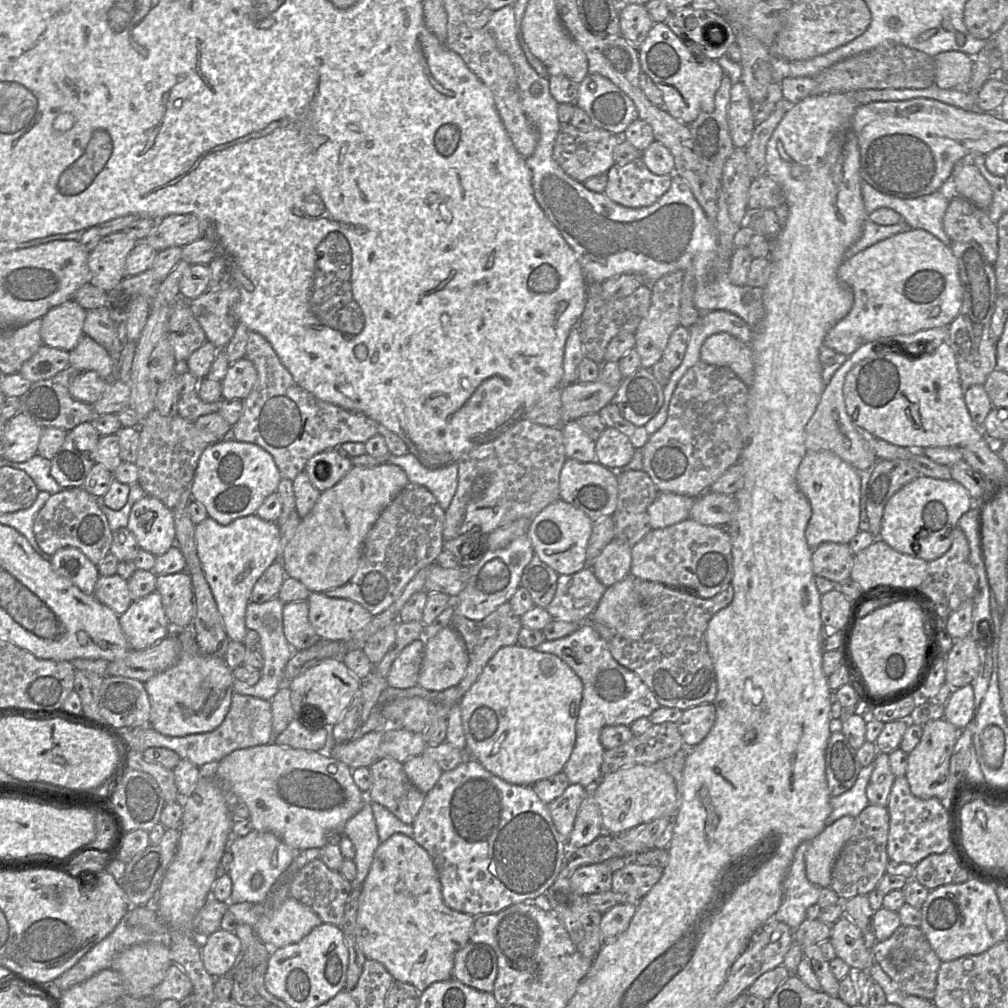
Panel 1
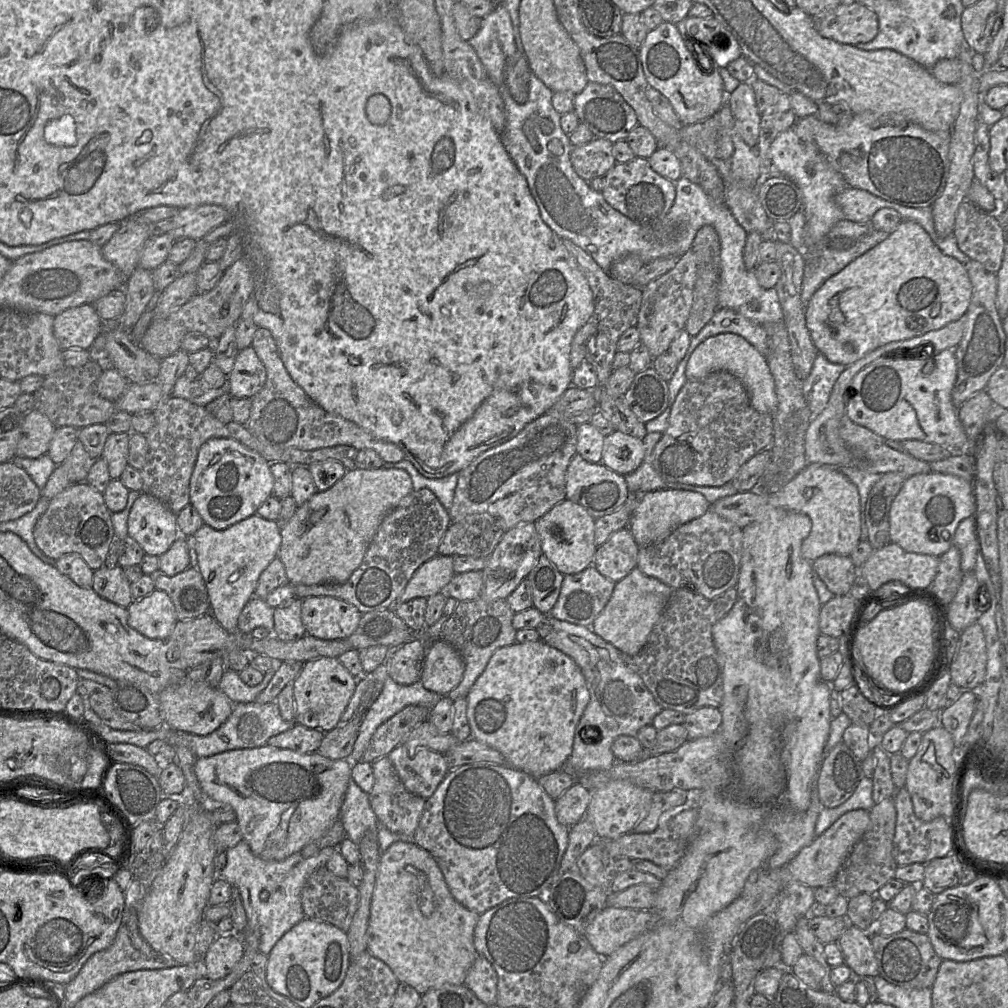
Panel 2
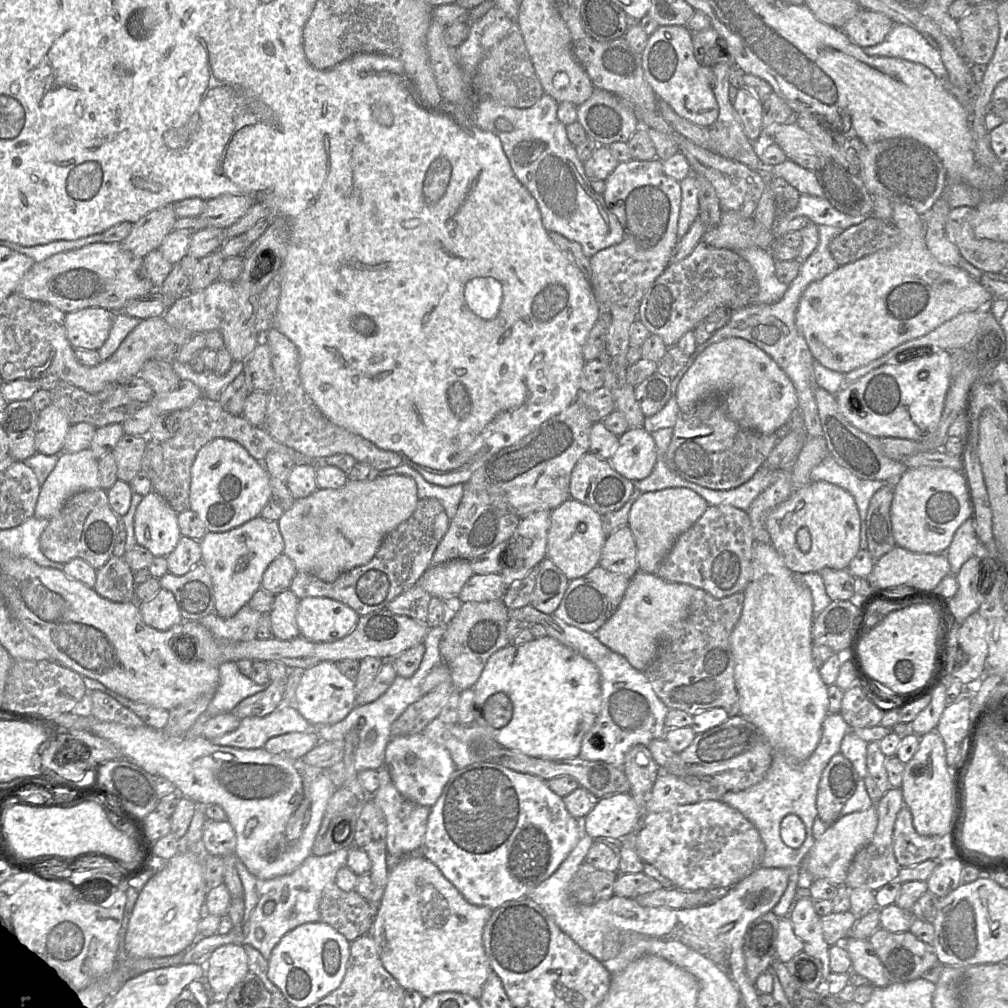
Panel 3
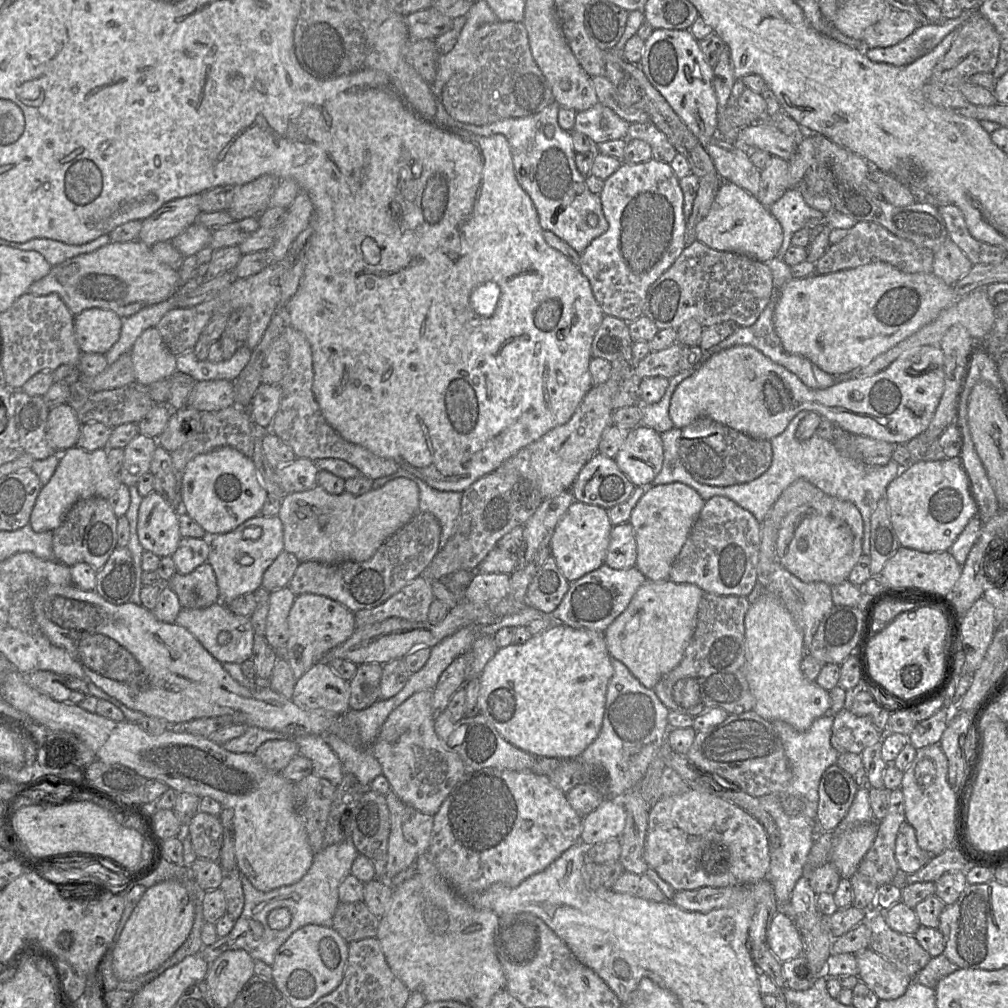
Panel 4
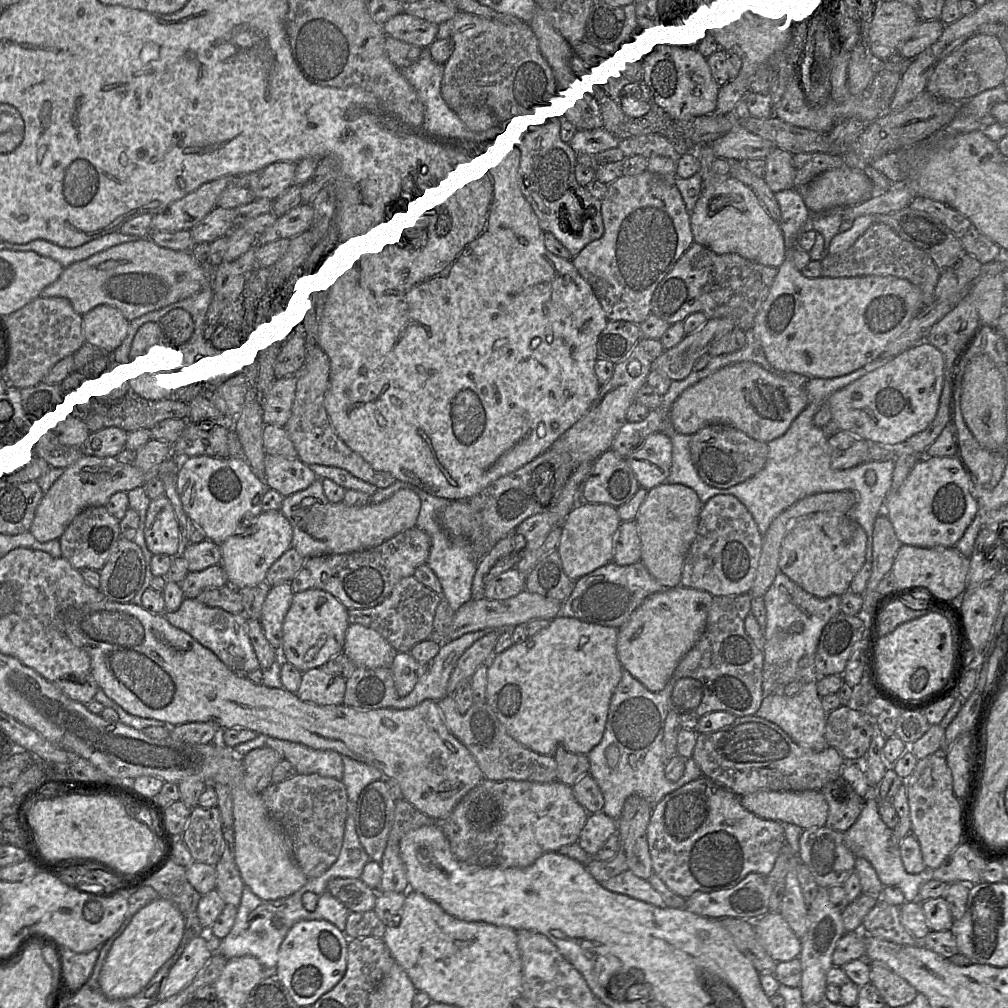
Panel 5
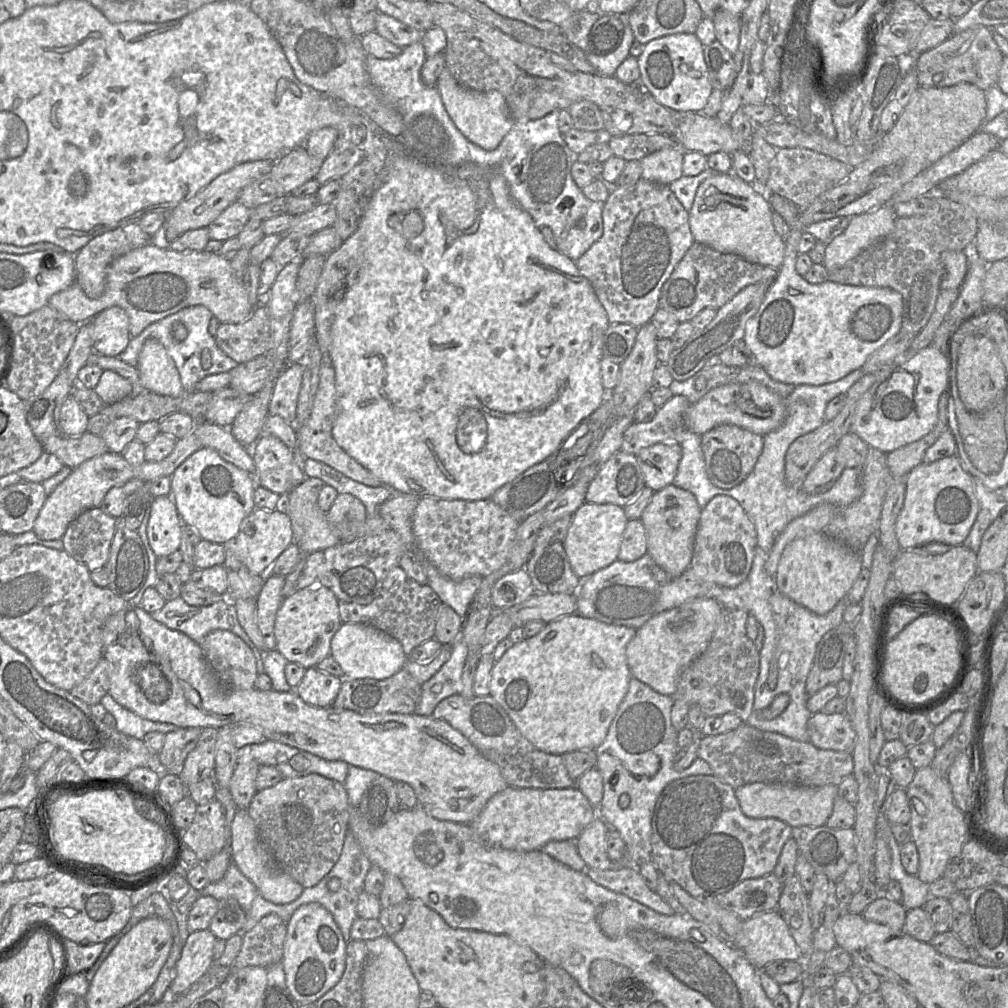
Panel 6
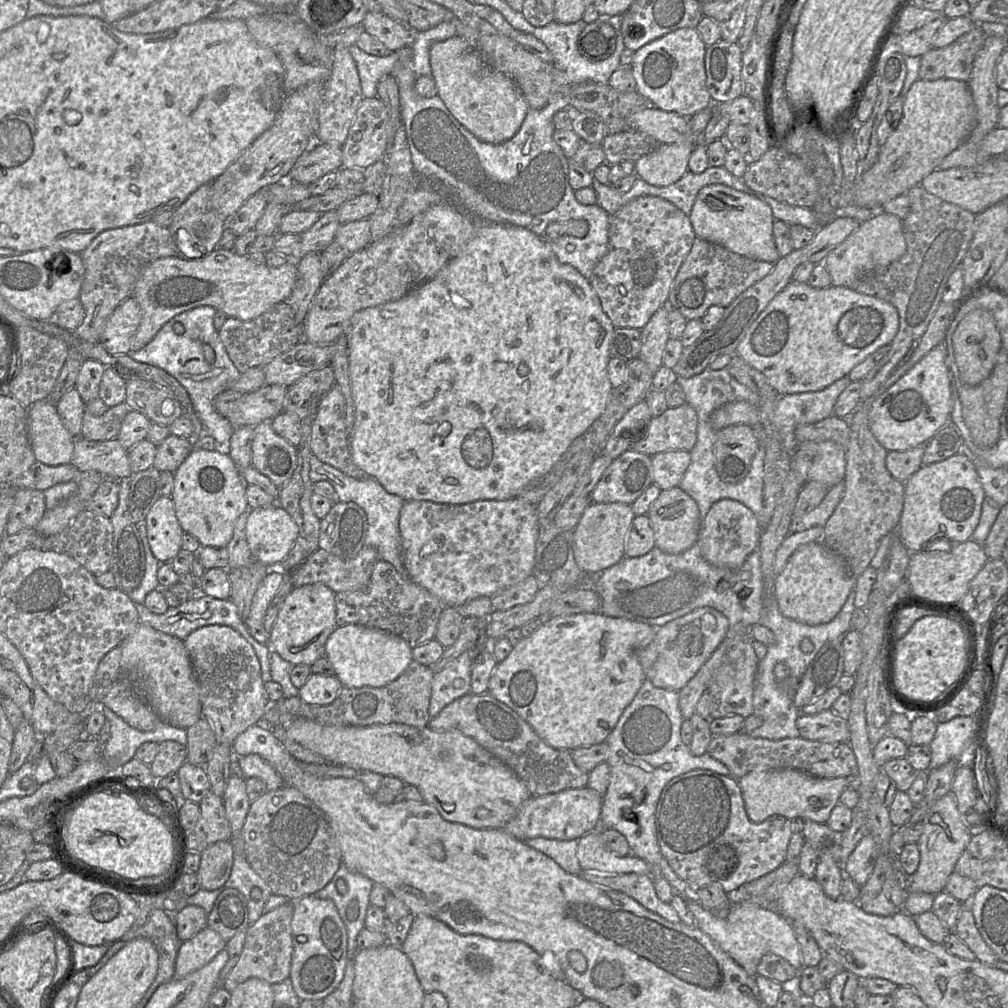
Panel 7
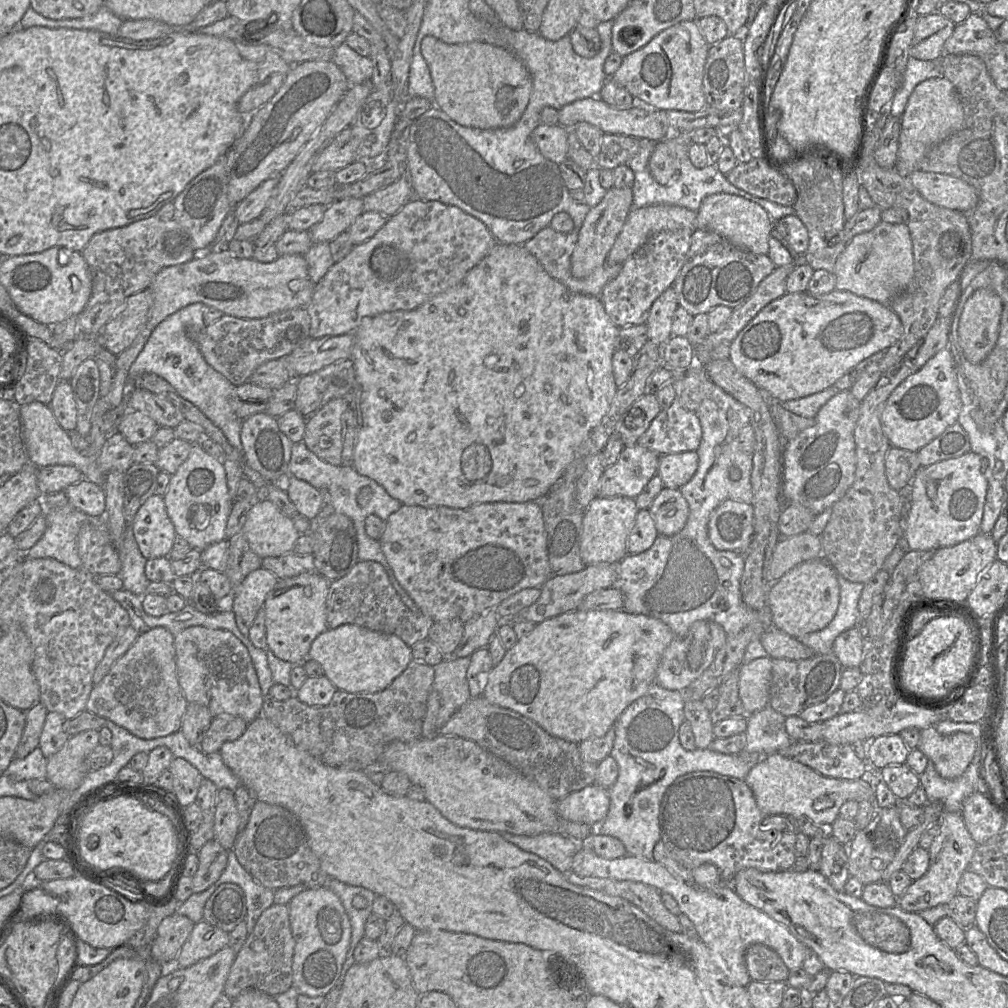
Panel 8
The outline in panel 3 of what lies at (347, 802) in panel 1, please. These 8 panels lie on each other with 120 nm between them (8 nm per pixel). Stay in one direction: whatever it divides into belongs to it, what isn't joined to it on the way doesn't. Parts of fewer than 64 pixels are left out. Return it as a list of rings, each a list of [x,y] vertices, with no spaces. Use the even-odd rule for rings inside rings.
[[[94,720],[90,731],[116,745],[122,758],[153,776],[162,776],[171,781],[180,796],[191,799],[197,805],[221,806],[235,830],[235,855],[255,877],[267,880],[291,874],[312,855],[328,802],[337,790],[329,776],[329,769],[310,766],[303,759],[289,759],[271,754],[264,748],[218,746],[203,735],[194,739],[169,739],[162,730],[148,726],[128,727],[115,722]]]

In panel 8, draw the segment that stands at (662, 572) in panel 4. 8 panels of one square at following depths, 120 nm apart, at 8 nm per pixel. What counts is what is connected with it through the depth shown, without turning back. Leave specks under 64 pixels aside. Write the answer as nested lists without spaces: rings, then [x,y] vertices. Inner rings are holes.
[[[665,487],[654,499],[649,511],[658,533],[673,536],[685,526],[689,506],[680,489]]]

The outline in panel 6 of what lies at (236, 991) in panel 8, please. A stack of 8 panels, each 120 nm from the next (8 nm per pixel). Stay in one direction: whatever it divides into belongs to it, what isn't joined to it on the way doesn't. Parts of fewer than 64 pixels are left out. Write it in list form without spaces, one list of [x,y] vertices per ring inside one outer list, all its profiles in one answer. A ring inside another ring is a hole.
[[[278,915],[264,916],[250,931],[243,934],[243,942],[231,971],[247,966],[268,968],[280,963],[286,937],[287,923]]]

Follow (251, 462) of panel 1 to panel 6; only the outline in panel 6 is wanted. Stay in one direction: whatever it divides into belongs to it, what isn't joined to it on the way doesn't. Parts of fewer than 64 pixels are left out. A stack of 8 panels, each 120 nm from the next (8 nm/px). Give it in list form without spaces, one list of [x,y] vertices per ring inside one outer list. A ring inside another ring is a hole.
[[[202,447],[171,476],[171,498],[183,524],[193,527],[203,540],[225,544],[237,536],[242,520],[255,510],[256,479],[224,460],[214,449]]]

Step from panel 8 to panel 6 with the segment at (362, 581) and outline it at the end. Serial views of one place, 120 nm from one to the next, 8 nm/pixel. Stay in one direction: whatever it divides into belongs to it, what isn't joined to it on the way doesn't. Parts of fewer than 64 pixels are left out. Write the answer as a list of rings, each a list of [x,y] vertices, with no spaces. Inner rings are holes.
[[[396,566],[388,572],[376,599],[367,605],[339,601],[339,615],[342,623],[362,623],[389,634],[400,642],[409,657],[415,647],[434,638],[441,605],[441,599],[427,583],[419,584]]]

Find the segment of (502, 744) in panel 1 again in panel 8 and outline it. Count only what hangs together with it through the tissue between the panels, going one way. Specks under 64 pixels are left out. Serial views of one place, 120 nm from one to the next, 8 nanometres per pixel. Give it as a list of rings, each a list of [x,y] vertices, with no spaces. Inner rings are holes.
[[[575,610],[547,619],[536,625],[535,629],[507,651],[502,661],[495,665],[487,676],[487,683],[483,692],[490,703],[503,708],[514,710],[533,720],[550,735],[580,744],[590,738],[600,738],[615,725],[621,714],[637,699],[646,694],[656,682],[656,672],[663,652],[675,635],[671,629],[659,619],[642,614],[631,614],[622,610]]]

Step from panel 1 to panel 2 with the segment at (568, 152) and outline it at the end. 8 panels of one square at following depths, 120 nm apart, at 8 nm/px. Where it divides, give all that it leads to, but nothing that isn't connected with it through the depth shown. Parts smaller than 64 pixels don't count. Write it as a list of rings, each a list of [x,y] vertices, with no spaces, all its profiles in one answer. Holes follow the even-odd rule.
[[[597,137],[584,145],[572,145],[570,161],[574,171],[588,182],[604,177],[616,163],[612,149],[612,142]]]

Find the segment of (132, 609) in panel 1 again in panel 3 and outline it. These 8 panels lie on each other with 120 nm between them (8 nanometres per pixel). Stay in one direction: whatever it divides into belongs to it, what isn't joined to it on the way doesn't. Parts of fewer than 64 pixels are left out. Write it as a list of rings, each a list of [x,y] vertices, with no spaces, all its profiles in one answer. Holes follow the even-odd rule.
[[[161,588],[151,600],[138,604],[144,623],[156,630],[166,631],[184,621],[175,596],[169,590]]]

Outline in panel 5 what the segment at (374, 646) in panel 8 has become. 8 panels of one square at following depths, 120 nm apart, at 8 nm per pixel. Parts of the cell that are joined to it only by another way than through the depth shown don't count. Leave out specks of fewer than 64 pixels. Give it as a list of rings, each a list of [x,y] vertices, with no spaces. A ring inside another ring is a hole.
[[[350,624],[342,652],[357,668],[390,667],[396,651],[378,632]]]

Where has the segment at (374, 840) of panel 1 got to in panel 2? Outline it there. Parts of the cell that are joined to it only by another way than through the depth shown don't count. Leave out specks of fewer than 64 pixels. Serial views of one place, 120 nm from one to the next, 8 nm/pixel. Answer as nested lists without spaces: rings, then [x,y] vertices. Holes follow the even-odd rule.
[[[353,779],[349,780],[339,818],[346,837],[356,845],[368,832],[377,831],[378,819],[371,808],[369,794],[364,792]]]

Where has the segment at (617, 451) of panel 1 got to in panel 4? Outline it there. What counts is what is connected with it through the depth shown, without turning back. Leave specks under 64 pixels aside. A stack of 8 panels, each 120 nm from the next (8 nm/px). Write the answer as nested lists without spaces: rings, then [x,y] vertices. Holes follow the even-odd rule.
[[[648,426],[635,427],[613,459],[635,487],[651,487],[664,460],[661,435]]]

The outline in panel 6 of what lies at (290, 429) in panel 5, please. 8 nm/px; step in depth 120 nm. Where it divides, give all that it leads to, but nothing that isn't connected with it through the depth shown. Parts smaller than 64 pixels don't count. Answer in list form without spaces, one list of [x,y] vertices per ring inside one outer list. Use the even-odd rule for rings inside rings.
[[[322,361],[319,370],[319,385],[314,398],[311,414],[303,425],[296,428],[297,448],[299,448],[305,458],[311,458],[322,462],[354,481],[371,487],[383,485],[377,477],[349,456],[336,442],[332,434],[336,412],[337,390],[335,385],[335,370],[332,361]]]

